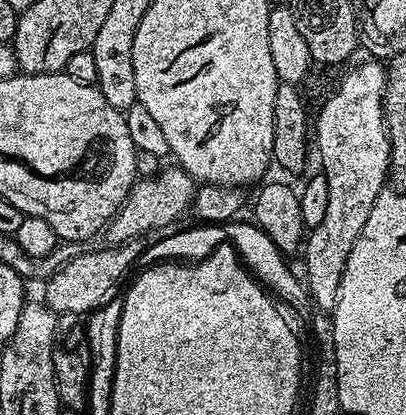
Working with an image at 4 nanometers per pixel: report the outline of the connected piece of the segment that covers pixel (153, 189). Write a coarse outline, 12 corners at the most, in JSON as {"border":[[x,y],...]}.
{"border":[[162,166],[138,178],[109,222],[124,245],[169,229],[193,205],[195,180]]}

